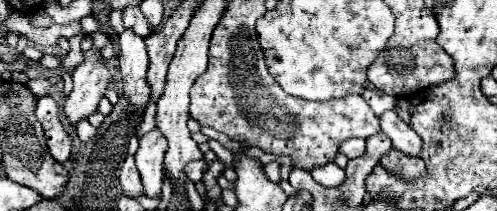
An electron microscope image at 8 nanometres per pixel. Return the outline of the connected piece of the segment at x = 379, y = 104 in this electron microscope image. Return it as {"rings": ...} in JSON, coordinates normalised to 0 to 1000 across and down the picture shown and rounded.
{"rings":[[[732,422],[728,460],[736,474],[740,502],[748,512],[748,531],[753,531],[757,550],[765,550],[765,540],[777,531],[777,521],[793,521],[793,483],[797,483],[797,464],[781,455],[781,445],[757,445],[753,431]]]}

